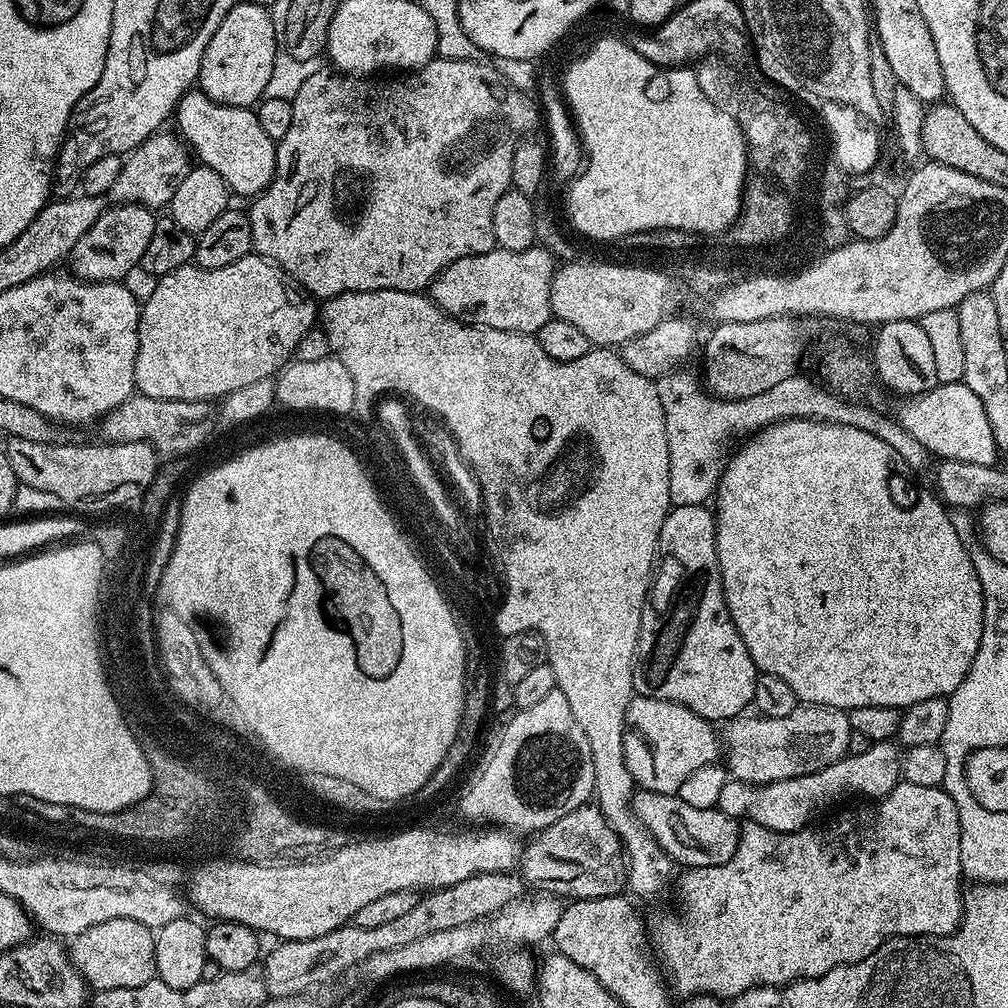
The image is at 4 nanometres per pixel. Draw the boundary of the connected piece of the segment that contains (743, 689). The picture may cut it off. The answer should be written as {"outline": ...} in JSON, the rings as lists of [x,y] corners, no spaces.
{"outline":[[[703,504],[669,507],[668,517],[662,522],[658,552],[660,557],[640,619],[636,663],[632,666],[635,695],[681,704],[709,722],[731,721],[747,709],[744,707],[752,704],[758,669],[726,606],[716,553],[716,517],[713,509]]]}

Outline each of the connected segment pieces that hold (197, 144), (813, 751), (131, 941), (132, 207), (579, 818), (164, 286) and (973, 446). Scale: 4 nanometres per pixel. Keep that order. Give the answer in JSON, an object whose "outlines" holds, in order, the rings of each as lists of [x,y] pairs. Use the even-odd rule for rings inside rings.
{"outlines":[[[[189,90],[176,105],[174,124],[175,120],[175,131],[188,145],[191,155],[203,167],[214,170],[235,195],[237,192],[240,196],[255,198],[274,178],[277,141],[262,130],[262,122],[258,122],[252,108],[219,104],[202,91]]],[[[798,706],[794,710],[794,714],[786,714],[786,718],[770,718],[769,716],[761,716],[759,714],[741,715],[739,718],[733,719],[731,723],[727,725],[728,728],[725,732],[722,732],[722,740],[726,745],[726,756],[728,752],[728,768],[730,771],[731,779],[741,780],[747,784],[773,784],[774,782],[782,782],[786,778],[798,778],[802,774],[814,774],[818,770],[822,770],[826,766],[830,766],[834,762],[841,760],[848,752],[848,743],[850,742],[850,734],[852,733],[852,727],[848,721],[848,712],[839,708],[822,708],[819,706]]],[[[110,918],[110,922],[98,922],[98,926],[90,926],[90,930],[71,937],[70,959],[84,975],[89,989],[105,992],[142,986],[142,982],[150,982],[156,976],[156,937],[153,929],[142,926],[142,922],[134,922],[134,918]]],[[[112,204],[105,207],[98,222],[94,222],[94,226],[90,226],[90,230],[86,234],[82,234],[82,238],[78,238],[78,242],[74,242],[70,257],[71,275],[75,276],[77,280],[86,280],[94,284],[123,281],[124,275],[130,269],[137,267],[142,254],[146,254],[146,245],[154,234],[156,221],[157,217],[154,215],[153,209],[144,208],[140,204]]],[[[595,803],[570,810],[566,818],[558,818],[558,822],[546,826],[529,840],[532,841],[523,849],[518,865],[525,885],[533,884],[536,887],[533,889],[572,900],[618,896],[625,891],[628,869],[624,846]]],[[[255,254],[246,258],[238,258],[238,262],[230,262],[230,266],[222,266],[218,270],[197,268],[195,263],[184,264],[178,270],[159,277],[154,286],[154,294],[143,301],[138,322],[138,358],[134,362],[134,378],[136,392],[150,398],[166,398],[167,400],[206,400],[215,401],[231,394],[242,386],[249,385],[258,379],[275,377],[289,363],[295,353],[298,342],[314,327],[318,320],[318,308],[313,297],[305,293],[299,284],[293,282],[280,268],[270,260]]],[[[963,382],[958,384],[937,384],[935,388],[921,396],[903,401],[900,409],[894,412],[903,428],[910,430],[922,446],[940,460],[974,462],[974,466],[993,466],[997,463],[998,449],[994,442],[994,430],[990,430],[990,418],[982,410],[978,394]]]]}

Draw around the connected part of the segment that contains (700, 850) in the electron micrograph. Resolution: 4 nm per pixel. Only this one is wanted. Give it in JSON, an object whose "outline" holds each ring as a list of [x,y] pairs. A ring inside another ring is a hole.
{"outline":[[[636,790],[632,794],[632,813],[677,865],[684,864],[680,866],[689,869],[722,866],[722,862],[730,862],[740,841],[741,825],[737,817],[722,814],[715,806],[699,808],[682,797],[670,792]]]}

